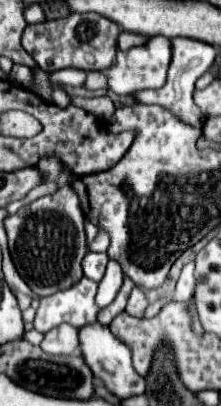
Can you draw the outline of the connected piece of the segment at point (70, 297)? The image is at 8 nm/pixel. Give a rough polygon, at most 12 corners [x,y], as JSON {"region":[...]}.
{"region":[[97,283],[43,297],[33,321],[47,333],[61,323],[95,323]]}

